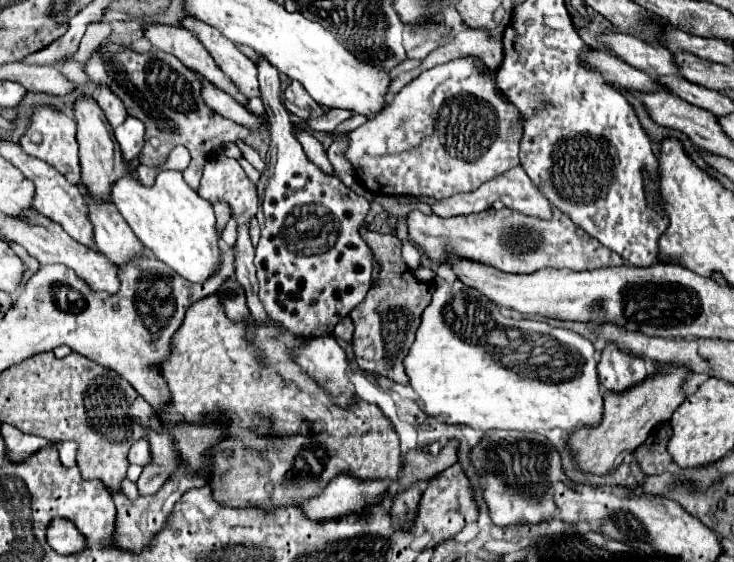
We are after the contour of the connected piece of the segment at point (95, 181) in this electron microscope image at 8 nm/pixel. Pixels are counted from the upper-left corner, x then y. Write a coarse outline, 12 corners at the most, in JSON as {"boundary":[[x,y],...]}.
{"boundary":[[80,98],[82,182],[110,200],[114,180],[130,174],[114,130],[94,98]]}

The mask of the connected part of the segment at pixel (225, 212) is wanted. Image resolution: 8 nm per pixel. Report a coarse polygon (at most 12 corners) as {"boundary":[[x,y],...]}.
{"boundary":[[214,204],[218,232],[230,220],[230,208],[226,204]]}

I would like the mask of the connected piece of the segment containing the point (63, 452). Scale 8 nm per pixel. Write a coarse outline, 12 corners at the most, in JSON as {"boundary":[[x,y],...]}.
{"boundary":[[60,442],[60,462],[66,468],[76,466],[76,444]]}

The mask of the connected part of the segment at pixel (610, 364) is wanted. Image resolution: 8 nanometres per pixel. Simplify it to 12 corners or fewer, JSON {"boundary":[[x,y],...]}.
{"boundary":[[606,344],[598,374],[620,394],[646,378],[642,358]]}

